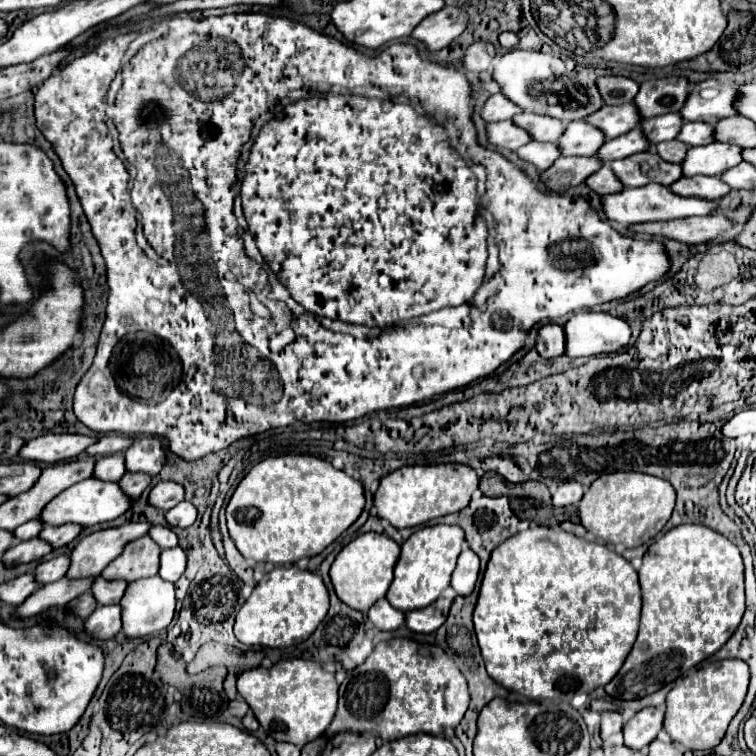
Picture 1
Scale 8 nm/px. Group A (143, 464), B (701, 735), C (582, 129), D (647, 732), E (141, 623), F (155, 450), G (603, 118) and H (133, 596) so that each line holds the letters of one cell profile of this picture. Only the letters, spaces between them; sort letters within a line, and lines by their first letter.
A F
B
C
D
E H
G

